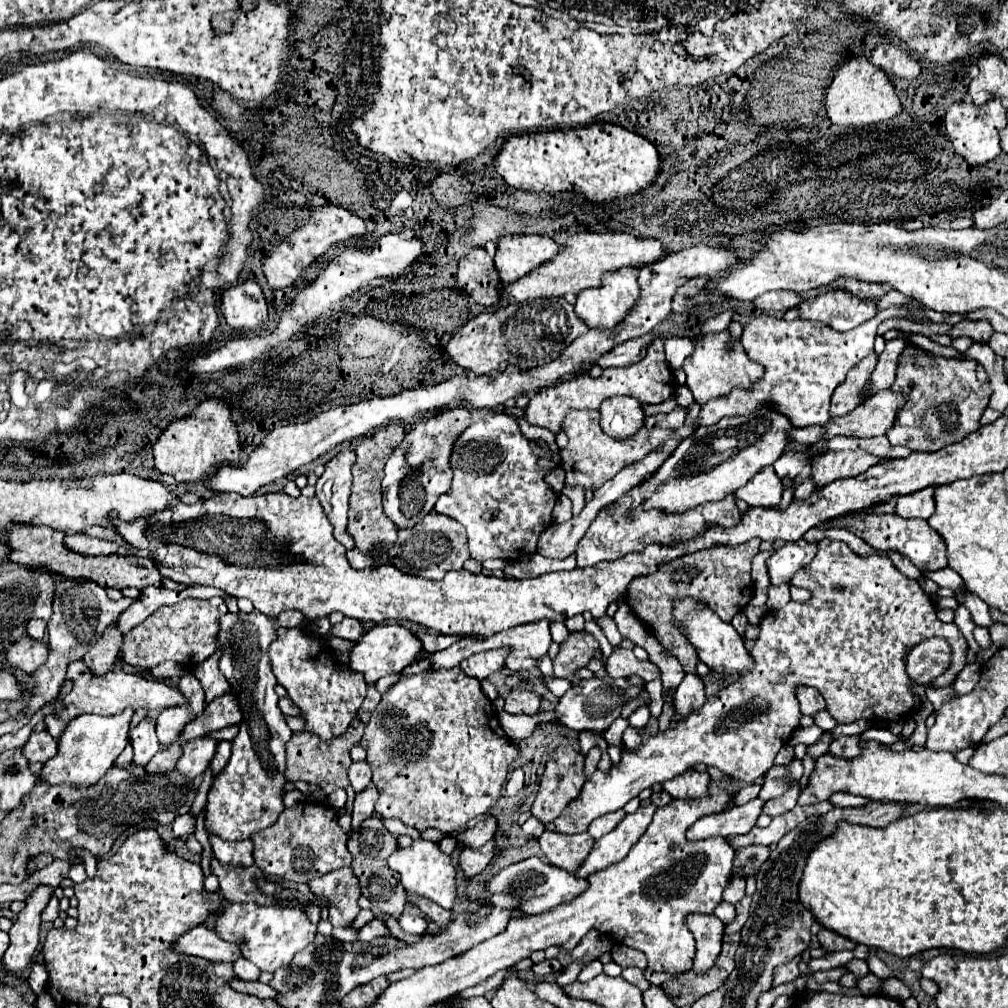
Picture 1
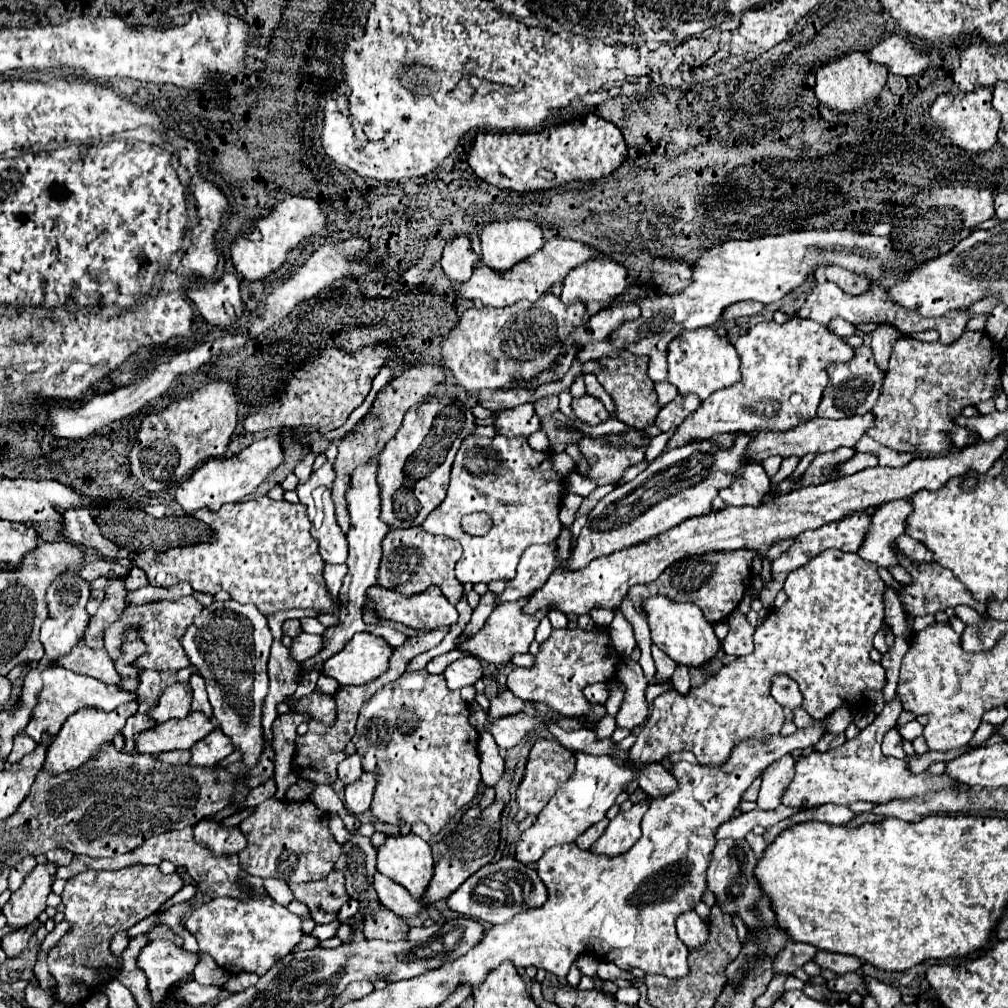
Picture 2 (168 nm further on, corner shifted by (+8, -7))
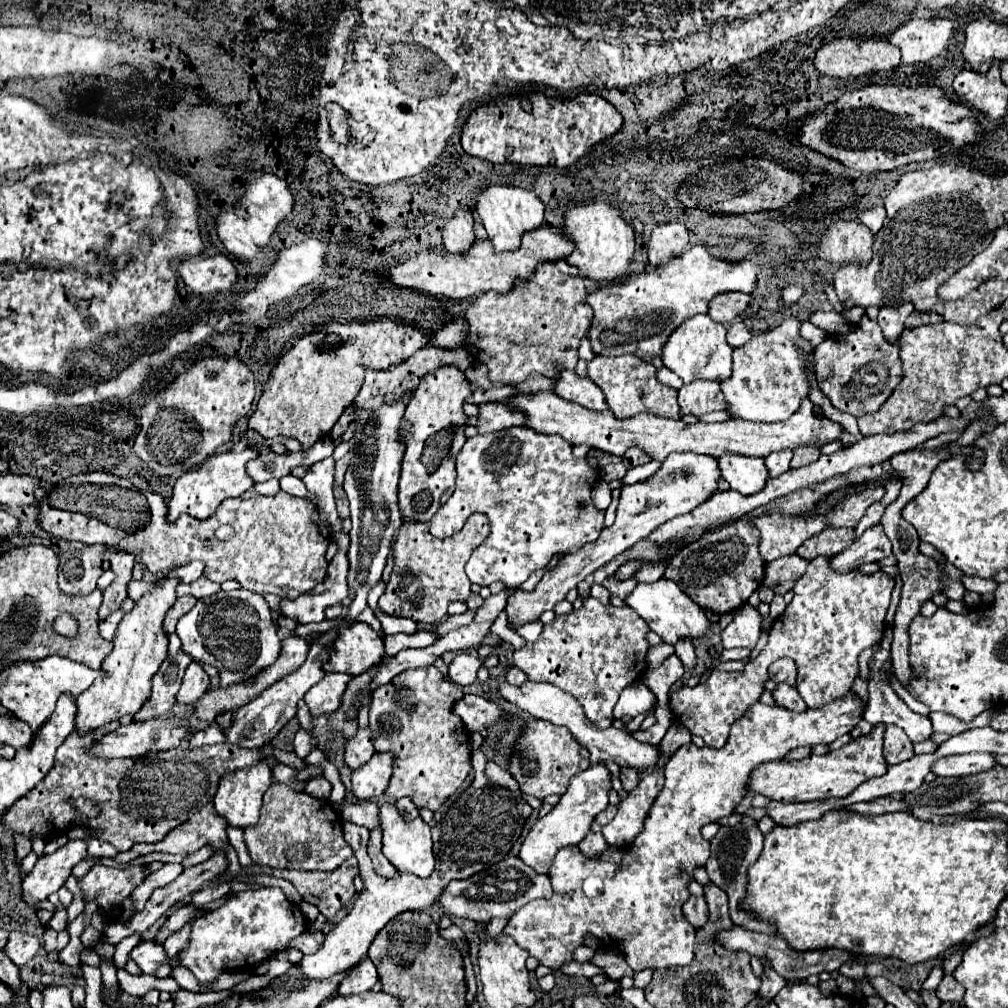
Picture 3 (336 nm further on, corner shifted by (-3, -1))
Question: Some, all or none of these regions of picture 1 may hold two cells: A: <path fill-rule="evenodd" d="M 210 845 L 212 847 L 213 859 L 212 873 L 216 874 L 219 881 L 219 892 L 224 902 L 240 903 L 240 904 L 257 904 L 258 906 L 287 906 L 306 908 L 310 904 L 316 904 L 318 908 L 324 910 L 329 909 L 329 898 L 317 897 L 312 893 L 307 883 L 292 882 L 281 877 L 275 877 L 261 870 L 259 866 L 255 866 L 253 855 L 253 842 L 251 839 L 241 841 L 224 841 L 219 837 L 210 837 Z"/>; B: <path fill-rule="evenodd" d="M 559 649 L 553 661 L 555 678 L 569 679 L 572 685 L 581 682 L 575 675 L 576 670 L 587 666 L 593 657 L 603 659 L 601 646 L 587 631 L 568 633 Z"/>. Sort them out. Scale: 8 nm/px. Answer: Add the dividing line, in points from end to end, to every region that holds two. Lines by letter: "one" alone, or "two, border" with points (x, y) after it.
A: two, border (213, 858), (223, 865), (235, 868), (254, 865)
B: one

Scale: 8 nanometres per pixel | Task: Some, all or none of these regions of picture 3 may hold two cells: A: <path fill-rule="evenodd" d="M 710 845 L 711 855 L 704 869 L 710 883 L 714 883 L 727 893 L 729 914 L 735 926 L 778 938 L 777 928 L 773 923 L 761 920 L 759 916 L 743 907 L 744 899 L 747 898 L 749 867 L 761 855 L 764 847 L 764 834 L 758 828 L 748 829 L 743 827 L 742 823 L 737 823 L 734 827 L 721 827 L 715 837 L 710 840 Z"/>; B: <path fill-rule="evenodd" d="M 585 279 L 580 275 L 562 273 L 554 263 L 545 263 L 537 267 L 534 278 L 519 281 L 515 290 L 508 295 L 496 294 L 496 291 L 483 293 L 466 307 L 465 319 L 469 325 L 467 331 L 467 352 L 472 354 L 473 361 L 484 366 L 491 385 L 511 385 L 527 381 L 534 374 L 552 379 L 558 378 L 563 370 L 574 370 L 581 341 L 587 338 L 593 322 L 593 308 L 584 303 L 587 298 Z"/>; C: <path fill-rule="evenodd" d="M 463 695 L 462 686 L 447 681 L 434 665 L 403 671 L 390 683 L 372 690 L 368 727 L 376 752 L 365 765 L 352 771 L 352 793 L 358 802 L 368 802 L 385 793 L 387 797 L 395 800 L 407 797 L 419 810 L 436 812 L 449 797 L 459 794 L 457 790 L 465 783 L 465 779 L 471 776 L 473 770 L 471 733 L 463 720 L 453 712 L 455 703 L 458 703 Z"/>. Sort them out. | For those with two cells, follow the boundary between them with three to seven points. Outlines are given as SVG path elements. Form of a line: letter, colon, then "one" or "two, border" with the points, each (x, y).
A: one
B: one
C: two, border (375, 752), (388, 751), (393, 757), (391, 775), (384, 792)

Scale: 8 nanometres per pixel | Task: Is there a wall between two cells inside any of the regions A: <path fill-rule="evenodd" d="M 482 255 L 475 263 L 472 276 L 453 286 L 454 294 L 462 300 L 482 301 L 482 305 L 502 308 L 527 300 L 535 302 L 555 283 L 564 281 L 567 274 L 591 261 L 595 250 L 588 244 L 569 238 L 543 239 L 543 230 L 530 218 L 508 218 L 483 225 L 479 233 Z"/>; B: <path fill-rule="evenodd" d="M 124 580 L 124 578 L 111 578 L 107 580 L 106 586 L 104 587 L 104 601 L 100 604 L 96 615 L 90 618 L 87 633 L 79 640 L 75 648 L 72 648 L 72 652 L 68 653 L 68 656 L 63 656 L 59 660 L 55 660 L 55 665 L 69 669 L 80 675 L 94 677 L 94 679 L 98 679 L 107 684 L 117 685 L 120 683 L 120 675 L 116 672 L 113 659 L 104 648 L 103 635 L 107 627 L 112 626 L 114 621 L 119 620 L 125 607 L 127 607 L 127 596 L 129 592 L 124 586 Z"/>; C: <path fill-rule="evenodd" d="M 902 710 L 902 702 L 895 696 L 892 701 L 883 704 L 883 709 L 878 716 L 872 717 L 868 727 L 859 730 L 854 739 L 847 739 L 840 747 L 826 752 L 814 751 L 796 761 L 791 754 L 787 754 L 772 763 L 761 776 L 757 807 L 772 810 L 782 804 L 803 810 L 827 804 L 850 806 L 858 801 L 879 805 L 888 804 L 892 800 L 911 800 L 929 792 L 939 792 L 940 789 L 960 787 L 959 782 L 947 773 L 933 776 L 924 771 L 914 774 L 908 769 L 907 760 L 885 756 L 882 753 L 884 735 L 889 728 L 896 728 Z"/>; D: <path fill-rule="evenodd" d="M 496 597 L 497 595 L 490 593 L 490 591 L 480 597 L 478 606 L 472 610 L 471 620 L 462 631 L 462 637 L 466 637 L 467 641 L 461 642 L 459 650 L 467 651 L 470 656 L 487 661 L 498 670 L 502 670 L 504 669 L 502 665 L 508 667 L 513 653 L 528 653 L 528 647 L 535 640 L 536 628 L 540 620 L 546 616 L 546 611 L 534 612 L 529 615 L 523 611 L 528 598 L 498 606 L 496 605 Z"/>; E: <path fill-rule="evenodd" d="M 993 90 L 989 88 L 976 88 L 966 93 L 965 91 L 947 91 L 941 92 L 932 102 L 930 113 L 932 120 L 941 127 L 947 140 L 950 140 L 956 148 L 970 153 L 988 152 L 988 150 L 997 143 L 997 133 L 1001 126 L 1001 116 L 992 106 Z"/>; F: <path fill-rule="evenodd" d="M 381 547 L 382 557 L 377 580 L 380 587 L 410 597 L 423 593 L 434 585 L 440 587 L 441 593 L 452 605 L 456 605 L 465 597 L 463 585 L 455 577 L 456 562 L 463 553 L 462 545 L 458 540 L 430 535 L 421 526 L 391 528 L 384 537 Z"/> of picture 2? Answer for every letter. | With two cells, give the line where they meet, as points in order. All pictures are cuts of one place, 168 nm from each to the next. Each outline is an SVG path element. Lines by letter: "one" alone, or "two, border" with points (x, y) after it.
A: two, border (545, 241), (538, 251), (526, 256), (505, 271), (496, 271), (485, 264), (480, 258)
B: two, border (82, 639), (92, 648), (103, 648)
C: two, border (795, 761), (793, 764), (793, 776), (783, 791), (783, 795), (780, 798), (781, 803)
D: two, border (497, 605), (491, 611), (485, 623), (467, 639)
E: one
F: one

